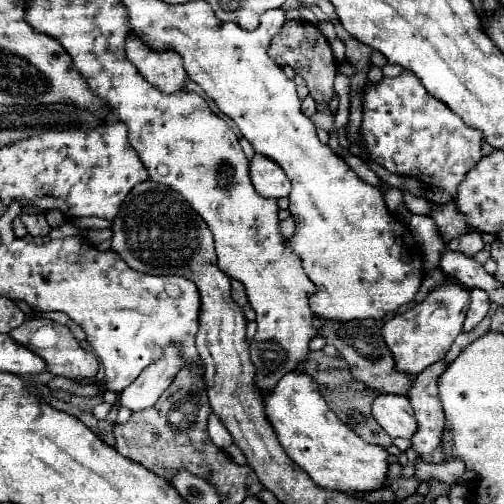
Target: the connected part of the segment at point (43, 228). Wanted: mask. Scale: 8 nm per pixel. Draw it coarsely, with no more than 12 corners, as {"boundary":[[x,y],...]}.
{"boundary":[[22,213],[20,219],[32,237],[50,233],[44,215]]}

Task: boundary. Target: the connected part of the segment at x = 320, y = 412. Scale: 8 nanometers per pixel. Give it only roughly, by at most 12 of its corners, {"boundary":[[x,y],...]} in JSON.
{"boundary":[[300,371],[264,399],[316,485],[370,493],[384,447],[362,441]]}

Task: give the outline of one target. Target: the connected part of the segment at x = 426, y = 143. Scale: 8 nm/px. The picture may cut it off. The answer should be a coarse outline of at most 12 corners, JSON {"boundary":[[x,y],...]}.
{"boundary":[[410,73],[364,89],[372,161],[456,193],[482,133]]}

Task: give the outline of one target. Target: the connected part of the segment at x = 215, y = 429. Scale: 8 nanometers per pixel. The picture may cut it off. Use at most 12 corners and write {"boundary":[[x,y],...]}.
{"boundary":[[210,415],[208,433],[212,441],[226,449],[232,443],[226,427]]}

